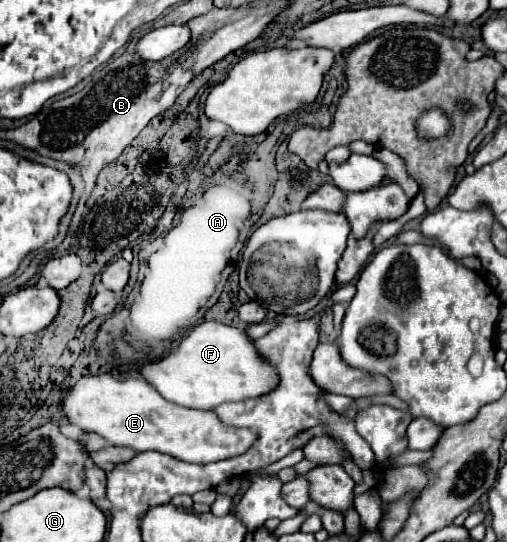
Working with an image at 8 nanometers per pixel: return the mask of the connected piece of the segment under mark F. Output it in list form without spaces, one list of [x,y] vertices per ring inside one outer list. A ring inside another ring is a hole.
[[[218,321],[196,325],[174,351],[156,363],[144,365],[140,373],[166,401],[202,411],[212,411],[222,403],[260,397],[278,387],[278,371],[266,357],[262,357],[246,331]]]

